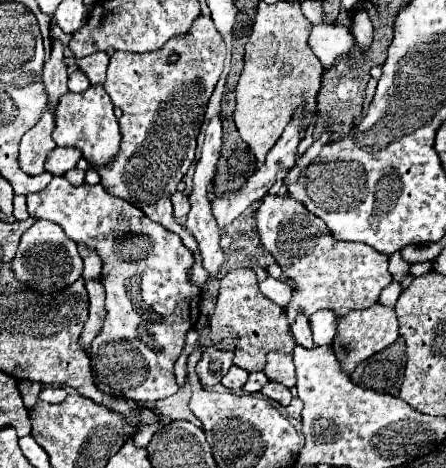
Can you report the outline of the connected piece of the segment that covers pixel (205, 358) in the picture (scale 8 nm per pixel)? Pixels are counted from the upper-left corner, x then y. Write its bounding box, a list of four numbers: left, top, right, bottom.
[197,347,233,387]

